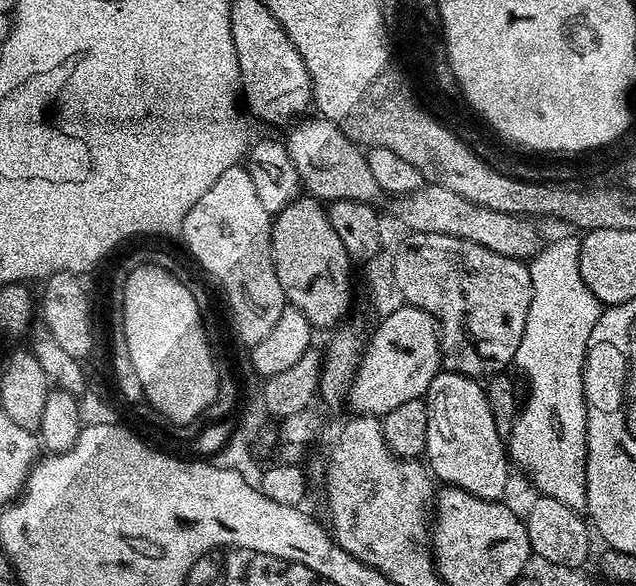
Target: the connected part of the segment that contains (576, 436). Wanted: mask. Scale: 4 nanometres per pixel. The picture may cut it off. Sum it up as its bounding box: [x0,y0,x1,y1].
[509,235,601,513]

